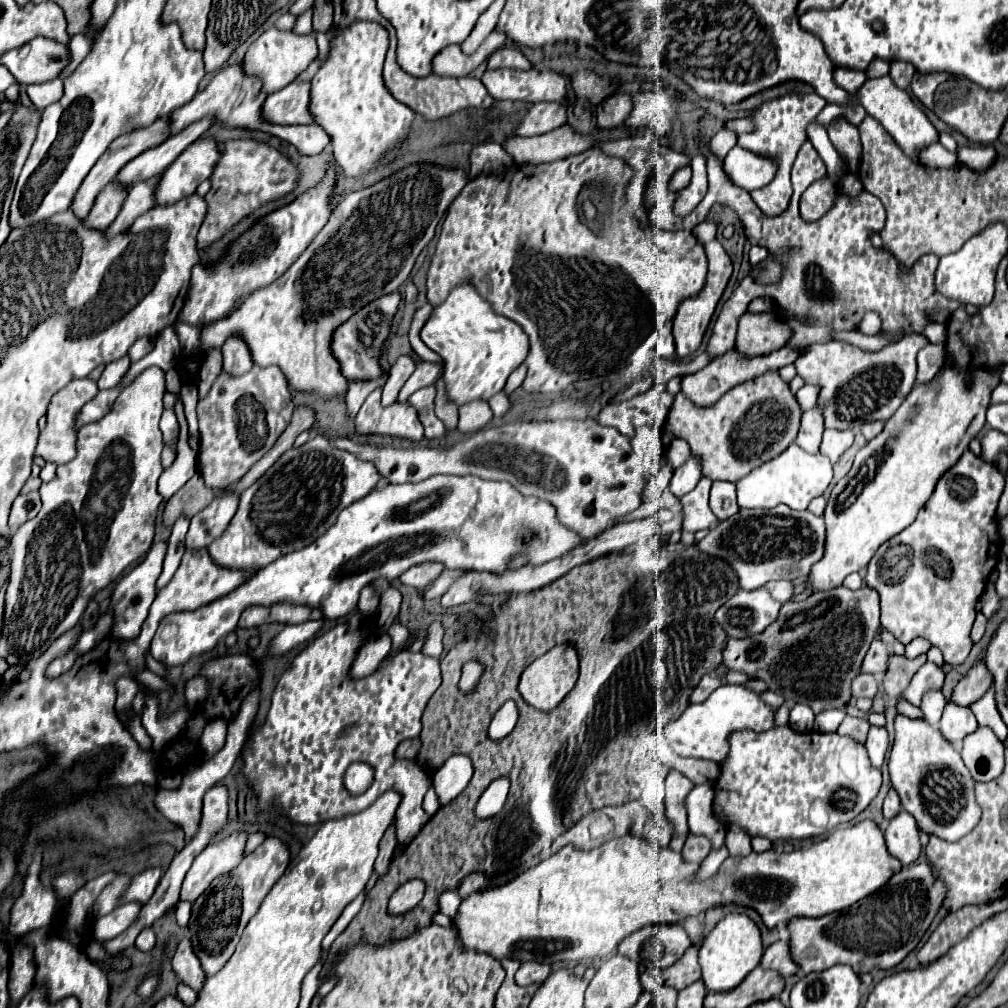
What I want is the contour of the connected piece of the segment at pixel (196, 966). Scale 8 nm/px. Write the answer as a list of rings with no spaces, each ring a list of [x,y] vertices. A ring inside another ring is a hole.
[[[183,938],[177,946],[177,952],[173,956],[173,970],[177,972],[177,978],[185,984],[189,984],[195,992],[199,992],[199,988],[203,986],[205,980],[205,972],[201,970],[199,958],[195,956],[191,942],[187,938]]]

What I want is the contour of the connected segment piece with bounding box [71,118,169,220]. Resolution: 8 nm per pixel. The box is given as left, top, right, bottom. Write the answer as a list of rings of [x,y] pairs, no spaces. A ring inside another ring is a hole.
[[[161,118],[161,120],[153,122],[149,128],[139,128],[139,130],[121,134],[121,136],[109,146],[109,150],[97,160],[97,164],[91,168],[91,172],[87,174],[87,178],[85,178],[83,184],[79,186],[79,192],[75,194],[75,200],[71,202],[71,210],[75,212],[75,216],[79,216],[79,218],[83,220],[83,216],[89,214],[89,210],[91,210],[91,206],[93,206],[97,194],[99,194],[99,192],[101,192],[101,190],[103,190],[103,188],[117,176],[117,172],[119,172],[127,162],[133,160],[135,156],[139,156],[141,152],[145,152],[145,148],[157,146],[157,144],[163,142],[167,136],[169,136],[169,124],[167,124],[167,118]]]

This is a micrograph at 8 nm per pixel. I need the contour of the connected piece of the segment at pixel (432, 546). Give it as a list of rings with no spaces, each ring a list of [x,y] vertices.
[[[435,474],[423,482],[395,484],[367,494],[365,498],[347,506],[339,514],[337,522],[313,544],[305,546],[303,550],[281,556],[279,560],[267,564],[265,568],[259,568],[227,596],[217,598],[211,604],[201,606],[193,612],[167,614],[167,618],[159,622],[157,634],[150,644],[149,651],[157,662],[165,662],[167,666],[183,666],[191,658],[213,650],[223,636],[231,634],[239,622],[241,612],[249,606],[270,607],[277,602],[291,602],[291,604],[319,608],[323,612],[323,618],[333,620],[347,616],[349,612],[355,610],[361,586],[377,578],[395,580],[413,564],[433,560],[433,562],[443,562],[447,568],[471,568],[477,572],[503,574],[507,570],[507,560],[517,552],[525,552],[531,558],[531,564],[543,564],[563,556],[577,544],[581,544],[581,538],[575,532],[571,532],[567,526],[561,526],[557,522],[555,508],[549,502],[539,500],[535,496],[523,496],[515,486],[511,486],[505,480],[491,482],[471,474],[467,476]]]

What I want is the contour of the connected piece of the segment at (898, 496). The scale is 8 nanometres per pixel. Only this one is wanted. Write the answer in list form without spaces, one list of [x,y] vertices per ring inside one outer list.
[[[949,368],[939,376],[939,380],[917,384],[913,388],[913,392],[895,412],[895,416],[891,416],[885,422],[883,432],[875,436],[871,442],[867,442],[867,446],[857,452],[849,474],[833,486],[831,496],[827,500],[825,514],[823,514],[825,526],[827,526],[825,554],[823,554],[823,560],[811,566],[811,572],[807,576],[807,588],[815,592],[825,592],[825,590],[841,586],[845,576],[867,568],[869,560],[875,556],[877,548],[883,542],[887,542],[889,538],[905,530],[915,520],[919,508],[931,496],[941,474],[959,460],[959,456],[967,450],[969,442],[985,426],[985,410],[989,406],[991,390],[997,384],[999,384],[999,374],[989,374],[989,370],[975,372],[973,382],[967,384],[961,372]]]

